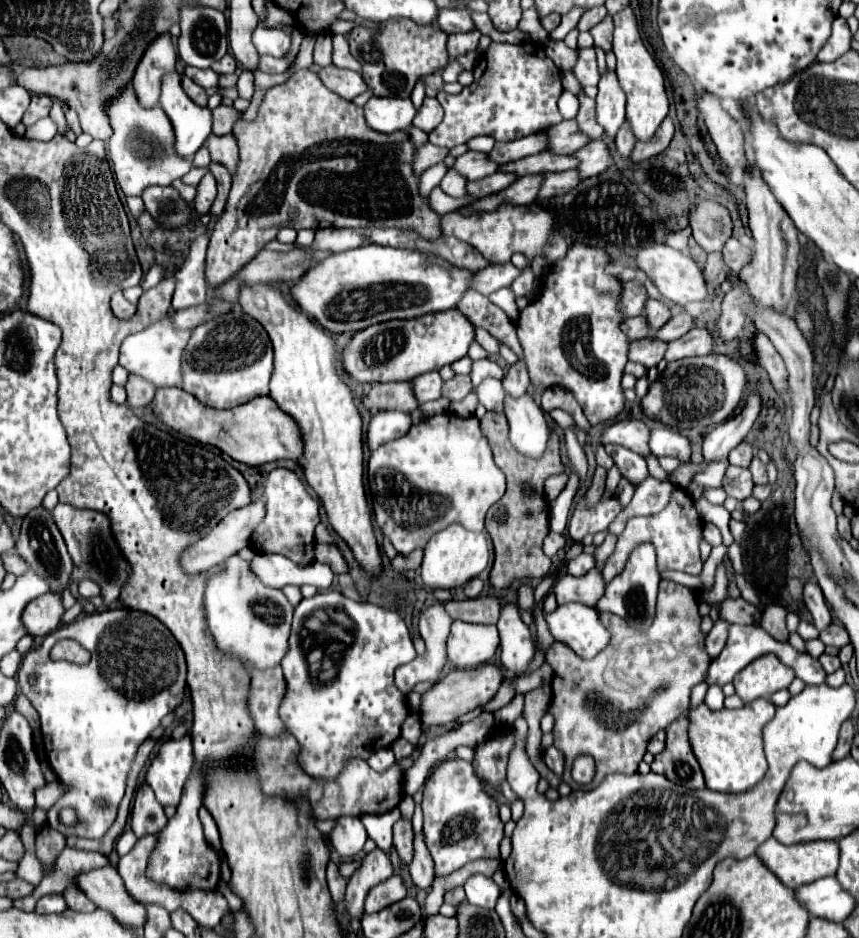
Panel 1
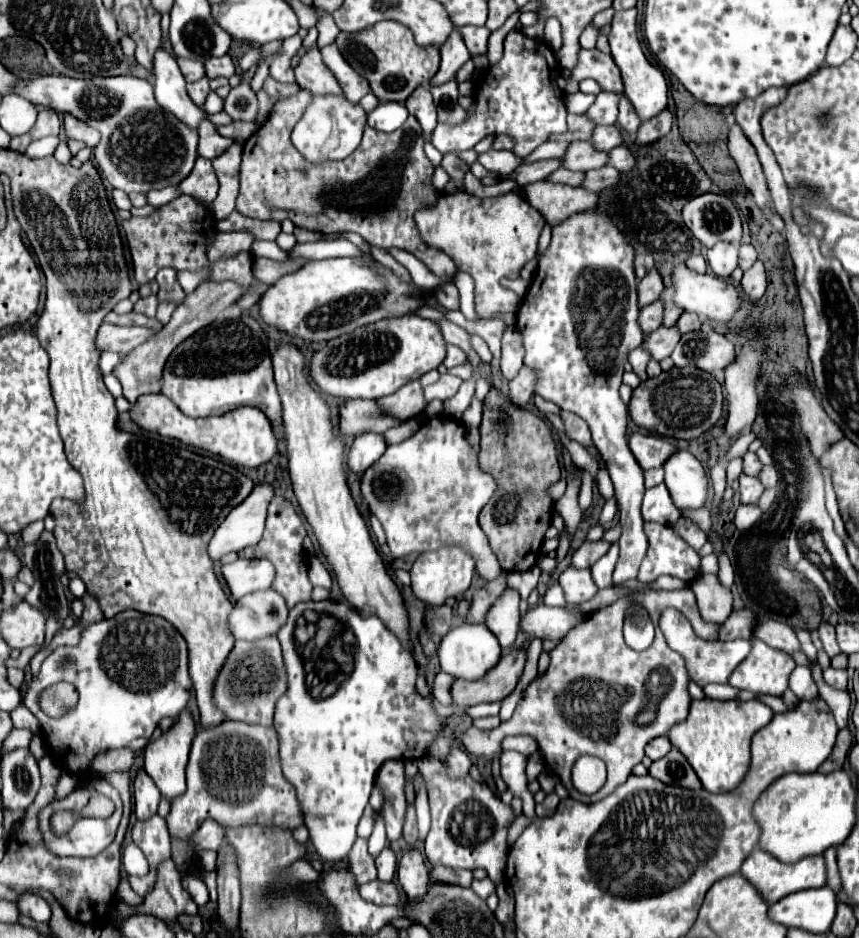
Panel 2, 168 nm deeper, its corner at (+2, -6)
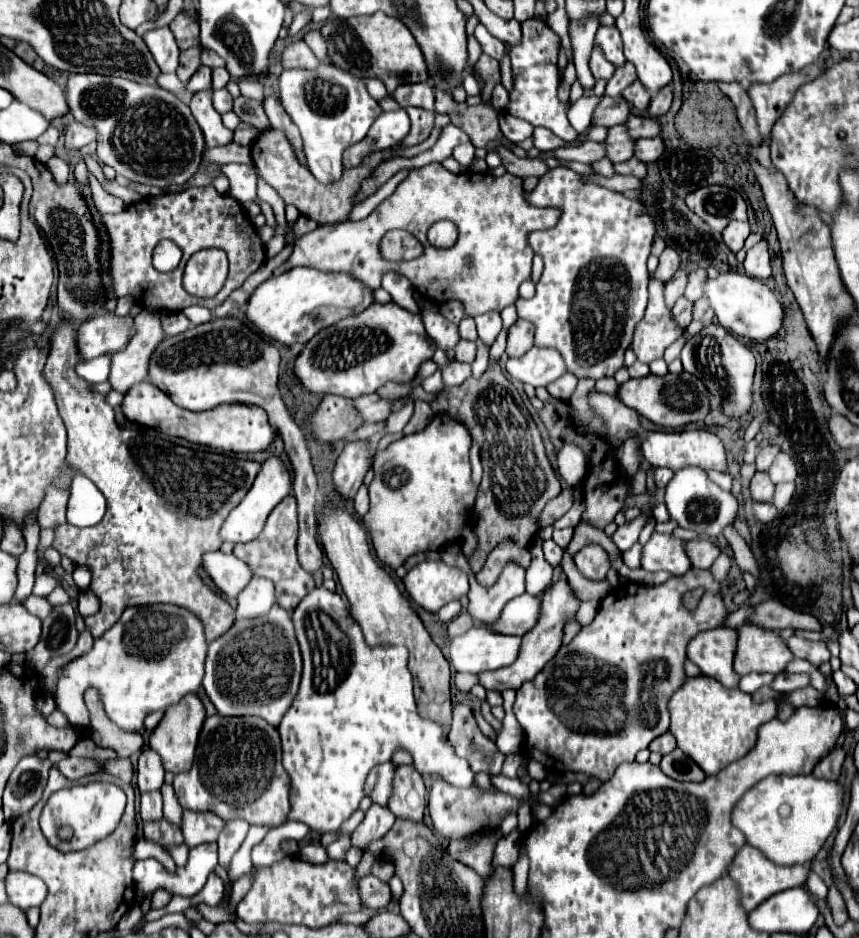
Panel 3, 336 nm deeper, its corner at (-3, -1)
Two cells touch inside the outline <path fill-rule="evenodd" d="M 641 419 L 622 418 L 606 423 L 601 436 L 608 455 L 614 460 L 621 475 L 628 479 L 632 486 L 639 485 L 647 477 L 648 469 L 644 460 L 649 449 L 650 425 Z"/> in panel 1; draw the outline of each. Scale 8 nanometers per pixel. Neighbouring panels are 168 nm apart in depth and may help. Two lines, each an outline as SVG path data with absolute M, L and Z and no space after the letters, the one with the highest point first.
M622 418L622 420L613 420L606 423L606 428L601 436L602 445L622 445L638 455L646 456L650 454L649 433L650 425L646 427L646 421L641 419Z
M607 445L605 450L614 460L621 475L628 479L632 486L639 485L642 480L647 477L648 469L645 456L638 455L635 451L631 451L622 445Z

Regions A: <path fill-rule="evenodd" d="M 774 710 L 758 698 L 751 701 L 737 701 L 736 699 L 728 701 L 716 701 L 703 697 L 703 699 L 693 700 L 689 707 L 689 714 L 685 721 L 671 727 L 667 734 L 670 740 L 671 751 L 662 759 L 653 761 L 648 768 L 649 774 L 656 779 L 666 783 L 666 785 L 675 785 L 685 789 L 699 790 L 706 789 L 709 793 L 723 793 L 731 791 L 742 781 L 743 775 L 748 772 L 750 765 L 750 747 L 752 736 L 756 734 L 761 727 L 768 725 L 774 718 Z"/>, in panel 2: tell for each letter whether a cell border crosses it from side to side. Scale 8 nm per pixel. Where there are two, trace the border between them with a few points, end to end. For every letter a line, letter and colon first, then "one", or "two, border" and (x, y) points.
A: two, border (673, 747), (687, 760), (703, 787)

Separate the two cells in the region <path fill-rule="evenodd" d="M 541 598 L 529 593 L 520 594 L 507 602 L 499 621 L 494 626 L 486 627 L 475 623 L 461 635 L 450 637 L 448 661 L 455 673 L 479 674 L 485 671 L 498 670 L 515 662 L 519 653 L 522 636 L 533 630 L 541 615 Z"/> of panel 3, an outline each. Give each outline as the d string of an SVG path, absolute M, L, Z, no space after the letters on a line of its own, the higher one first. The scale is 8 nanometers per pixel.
M529 593L520 594L507 602L499 621L494 626L490 626L489 630L522 637L535 628L541 615L541 606L540 597Z
M475 623L469 630L461 635L450 637L448 661L455 673L479 674L485 671L498 670L515 662L519 653L522 637L504 635L497 631L489 630L480 623Z

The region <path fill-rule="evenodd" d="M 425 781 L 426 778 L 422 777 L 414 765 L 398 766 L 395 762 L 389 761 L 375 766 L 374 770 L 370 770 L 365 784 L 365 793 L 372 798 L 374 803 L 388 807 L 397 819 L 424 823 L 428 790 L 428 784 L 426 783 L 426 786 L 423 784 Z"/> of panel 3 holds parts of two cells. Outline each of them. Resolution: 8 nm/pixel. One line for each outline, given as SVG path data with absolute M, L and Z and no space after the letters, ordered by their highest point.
M389 761L370 770L365 784L365 793L374 803L388 807L393 795L395 772L398 765Z
M399 765L395 772L393 795L388 809L397 819L424 823L428 784L414 765Z

